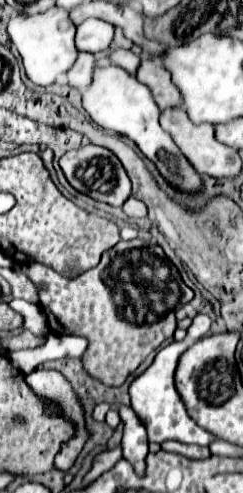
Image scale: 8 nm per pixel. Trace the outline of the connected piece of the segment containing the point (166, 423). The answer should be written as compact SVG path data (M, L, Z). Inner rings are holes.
M173 342L165 348L161 348L153 360L153 364L141 374L137 376L131 386L129 386L129 394L131 394L131 408L133 412L139 416L139 422L145 426L147 430L147 438L149 442L165 442L165 440L179 440L183 444L197 444L197 446L209 446L211 440L215 440L215 436L211 436L209 432L205 432L203 428L199 428L191 416L187 414L175 386L173 386L173 372L177 368L177 360L179 356L187 350L185 342Z

